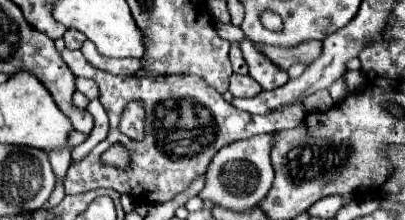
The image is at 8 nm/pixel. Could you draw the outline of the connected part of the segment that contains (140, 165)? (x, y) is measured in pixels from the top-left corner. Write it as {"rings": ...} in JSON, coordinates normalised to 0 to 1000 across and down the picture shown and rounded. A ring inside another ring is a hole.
{"rings":[[[153,232],[153,268],[173,305],[173,323],[188,350],[212,350],[237,368],[247,405],[247,468],[257,477],[267,541],[272,541],[272,595],[257,641],[247,641],[202,732],[188,732],[173,750],[158,850],[163,886],[193,886],[227,859],[267,850],[289,873],[326,886],[331,914],[425,914],[440,877],[464,859],[474,814],[499,795],[514,759],[519,714],[553,659],[607,632],[637,605],[672,605],[672,595],[701,595],[736,577],[751,532],[756,495],[746,468],[716,477],[696,505],[677,505],[662,523],[622,523],[598,495],[583,495],[573,468],[563,468],[533,405],[509,386],[484,341],[395,341],[395,350],[301,350],[277,341],[247,314],[232,314],[198,232]],[[351,450],[360,459],[360,632],[331,641],[306,614],[291,586],[296,514],[311,486],[316,459]],[[277,650],[301,650],[321,686],[326,714],[326,768],[321,777],[286,777],[247,750],[247,695],[257,695]]]}

